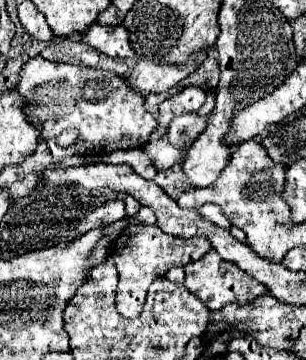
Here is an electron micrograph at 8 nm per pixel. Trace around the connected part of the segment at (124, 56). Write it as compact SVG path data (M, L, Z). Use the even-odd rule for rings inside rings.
M92 23L86 33L82 35L82 43L102 51L108 57L116 57L128 63L128 59L132 63L136 63L140 57L136 55L136 51L130 47L128 43L128 33L124 31L126 27L122 25L100 25L100 23Z

